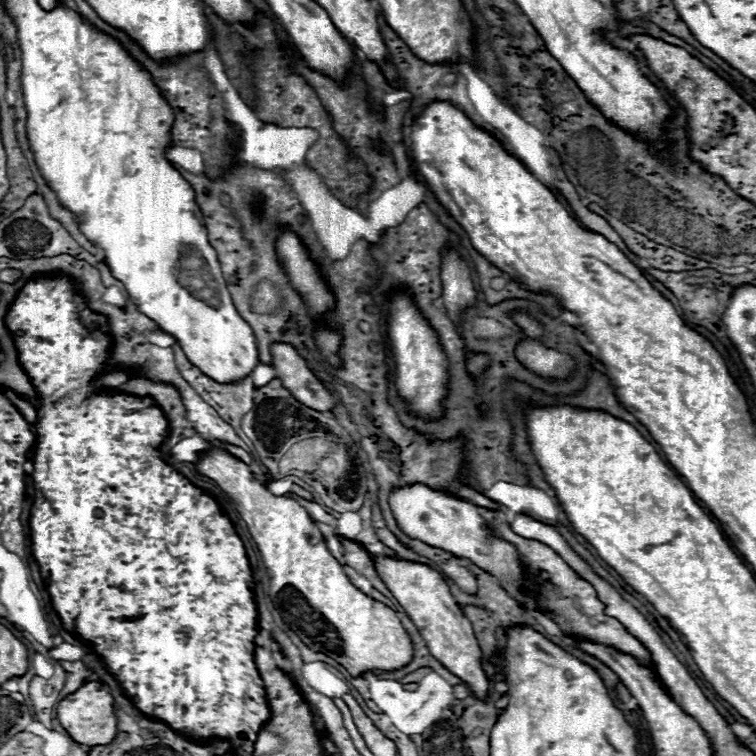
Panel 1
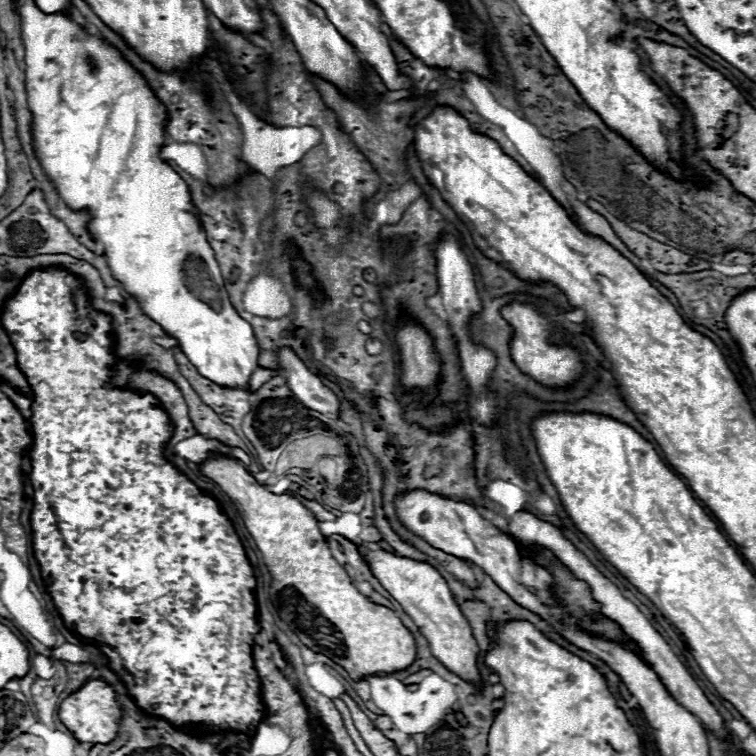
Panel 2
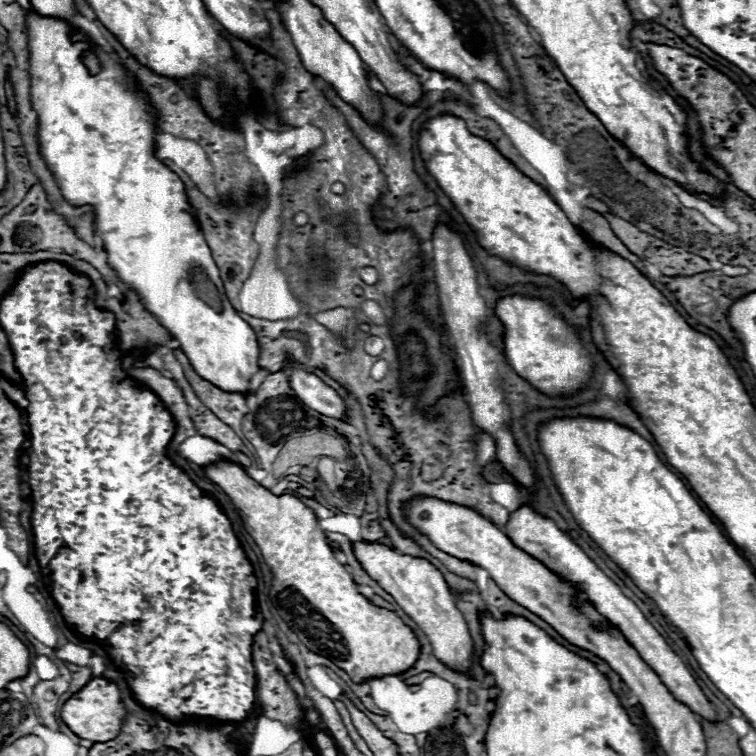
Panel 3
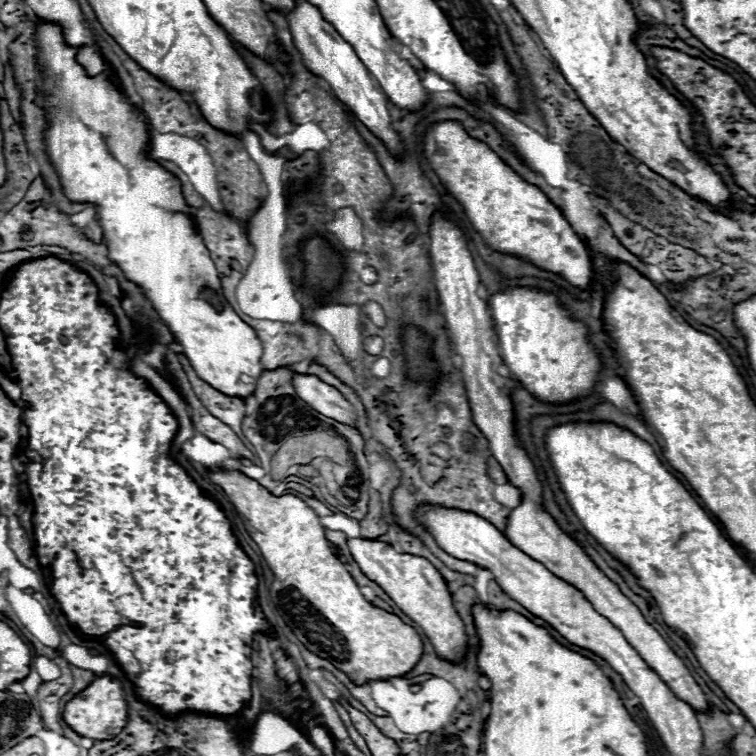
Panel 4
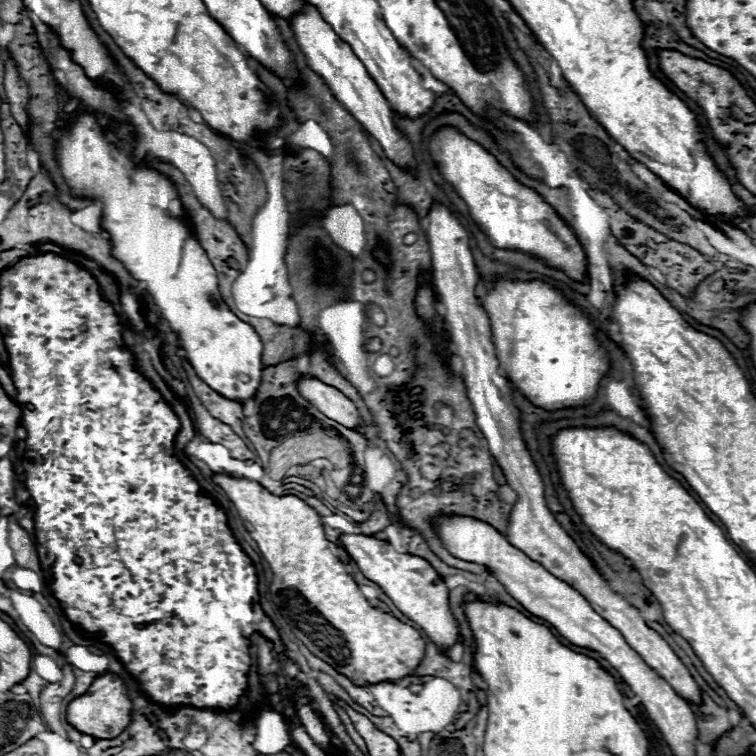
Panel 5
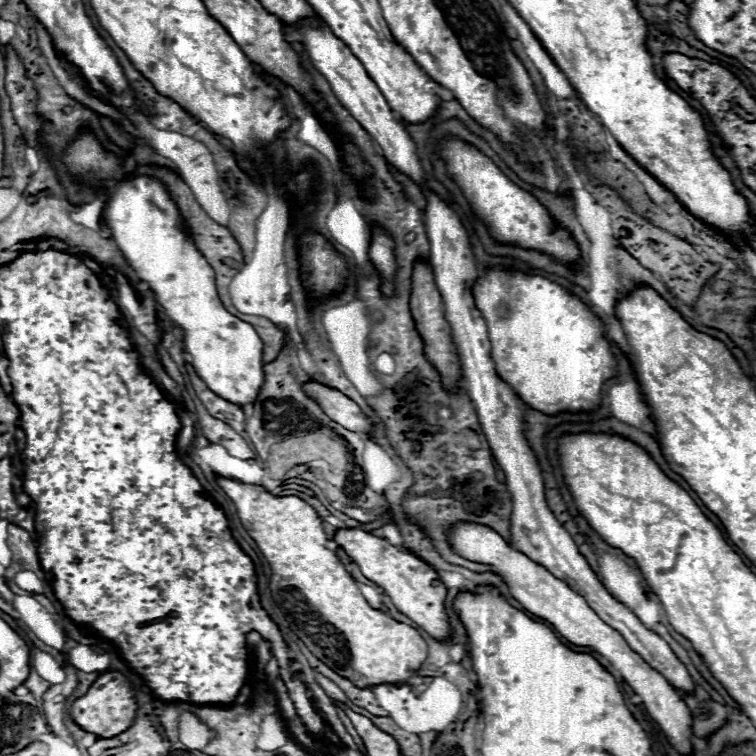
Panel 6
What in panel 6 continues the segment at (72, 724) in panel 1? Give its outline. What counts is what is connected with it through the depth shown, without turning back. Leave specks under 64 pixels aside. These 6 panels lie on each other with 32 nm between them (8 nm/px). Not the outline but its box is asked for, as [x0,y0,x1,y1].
[72,670,138,738]

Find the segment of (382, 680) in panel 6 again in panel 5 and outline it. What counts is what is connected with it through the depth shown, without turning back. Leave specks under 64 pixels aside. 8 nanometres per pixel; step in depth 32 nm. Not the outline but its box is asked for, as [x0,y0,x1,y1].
[212,474,426,686]

